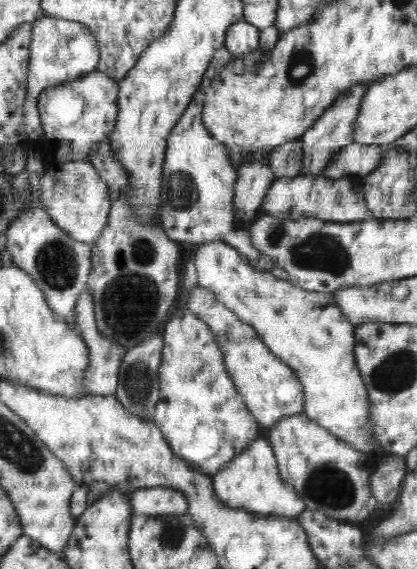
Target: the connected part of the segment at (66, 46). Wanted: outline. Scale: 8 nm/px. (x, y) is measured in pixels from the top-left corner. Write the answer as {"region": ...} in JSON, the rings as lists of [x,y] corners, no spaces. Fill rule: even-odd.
{"region":[[[38,17],[31,25],[30,59],[27,77],[27,93],[24,99],[24,125],[29,140],[41,139],[43,127],[38,111],[42,92],[76,79],[97,69],[100,50],[91,31],[79,21],[68,21],[57,17]]]}

